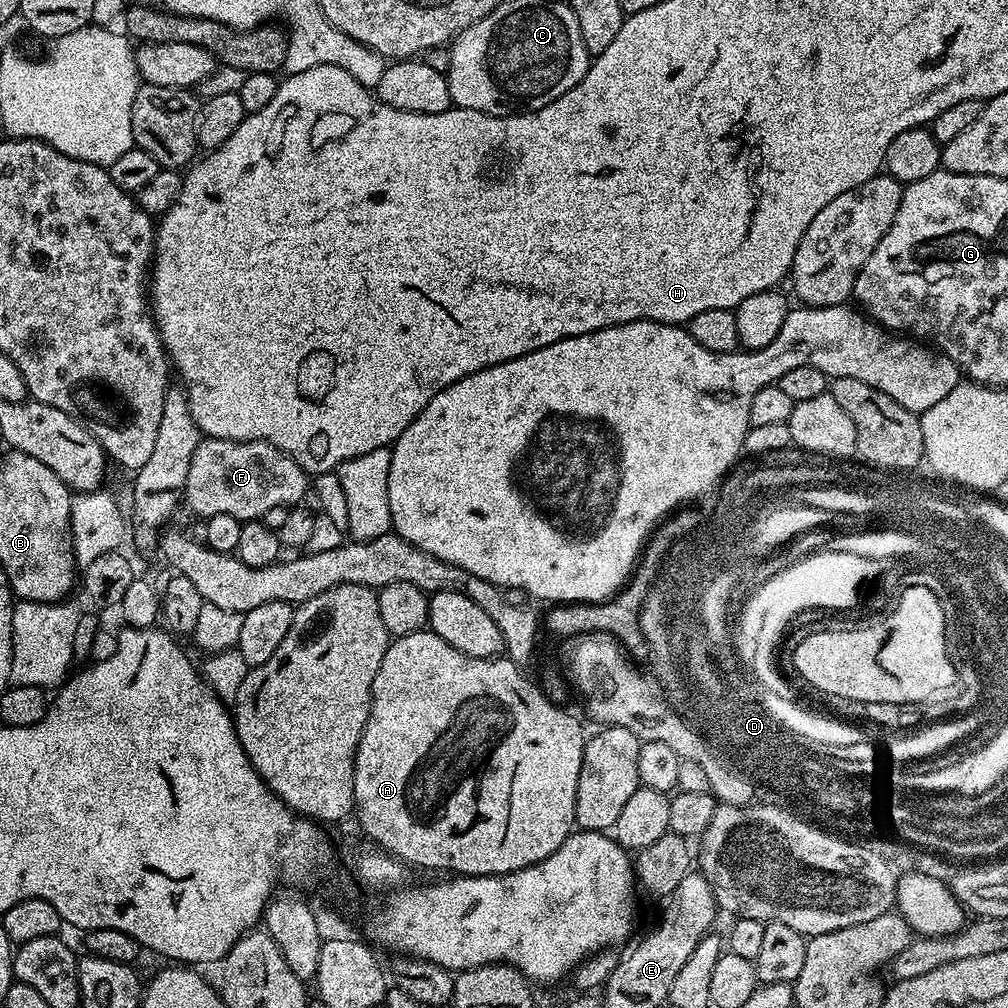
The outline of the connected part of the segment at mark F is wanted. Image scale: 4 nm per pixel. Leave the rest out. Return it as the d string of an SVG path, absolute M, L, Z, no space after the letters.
M201 439L198 450L194 450L194 458L190 458L190 474L186 474L186 486L182 497L183 503L199 518L207 518L214 514L230 514L230 518L240 521L259 520L268 510L274 507L291 508L299 505L310 492L308 487L309 473L294 462L282 450L270 446L261 440L214 440Z

